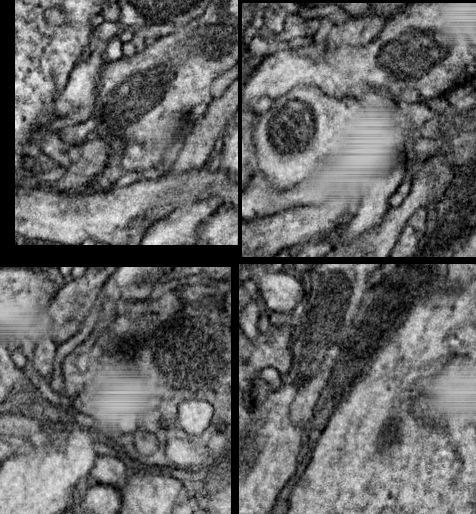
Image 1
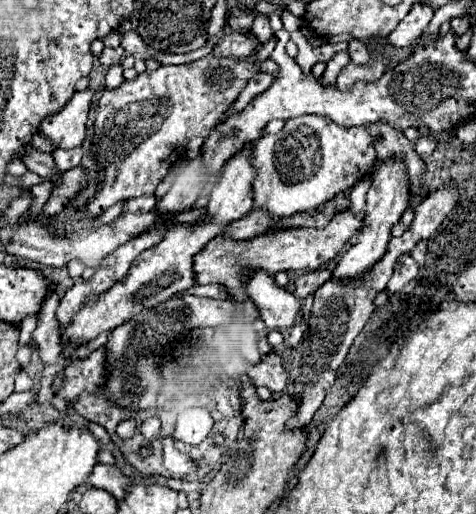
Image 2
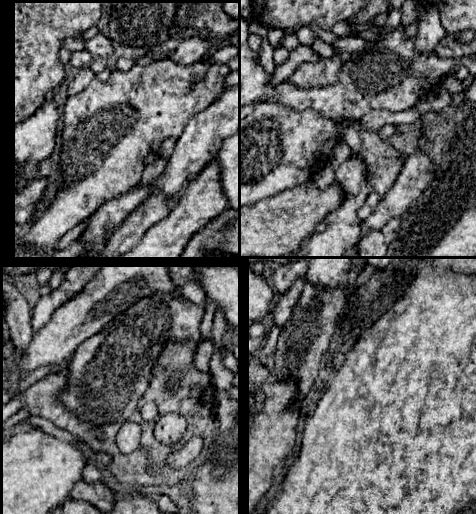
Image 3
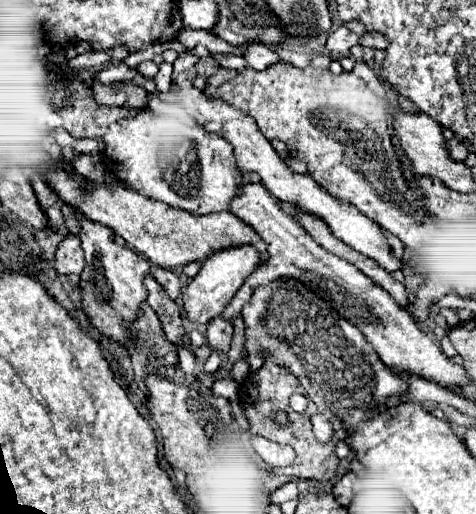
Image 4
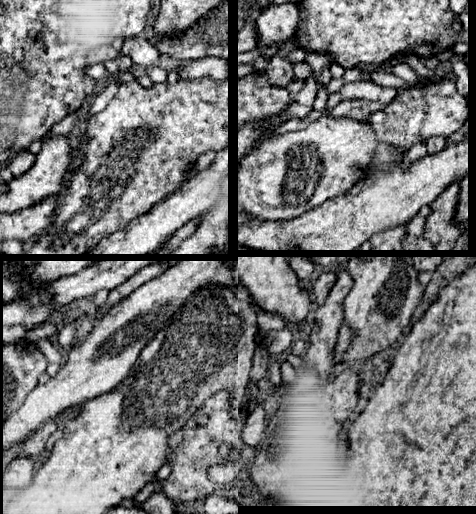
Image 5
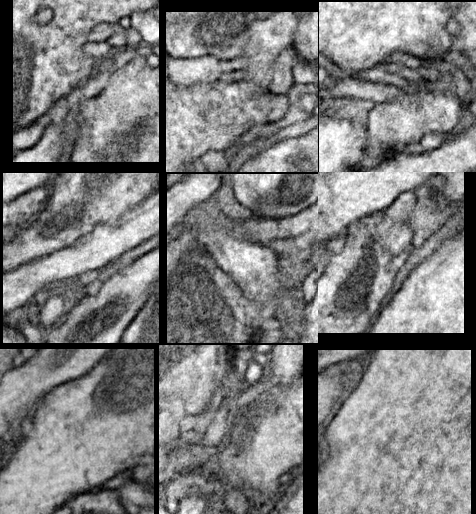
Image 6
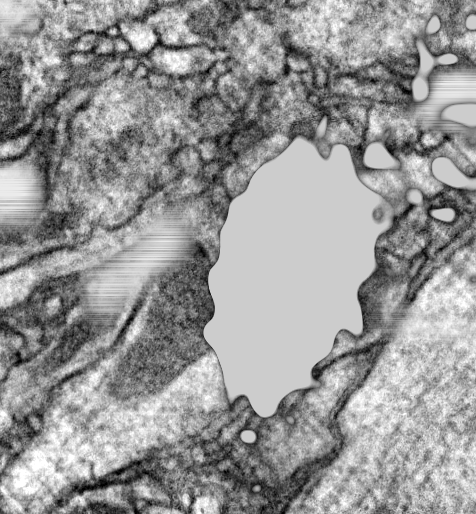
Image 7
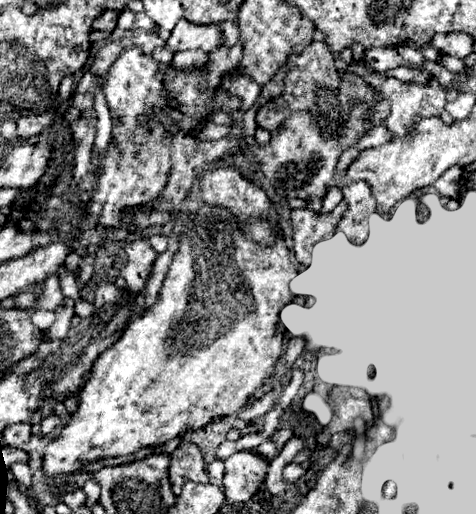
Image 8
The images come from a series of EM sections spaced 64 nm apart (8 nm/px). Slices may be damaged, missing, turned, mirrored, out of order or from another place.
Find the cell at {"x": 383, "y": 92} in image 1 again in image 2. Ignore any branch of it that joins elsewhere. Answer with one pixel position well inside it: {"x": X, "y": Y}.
{"x": 389, "y": 142}

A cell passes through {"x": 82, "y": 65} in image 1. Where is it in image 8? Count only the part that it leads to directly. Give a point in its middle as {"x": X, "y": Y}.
{"x": 24, "y": 166}

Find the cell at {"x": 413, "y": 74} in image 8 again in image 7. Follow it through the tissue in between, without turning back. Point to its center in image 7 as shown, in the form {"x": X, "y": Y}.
{"x": 334, "y": 101}

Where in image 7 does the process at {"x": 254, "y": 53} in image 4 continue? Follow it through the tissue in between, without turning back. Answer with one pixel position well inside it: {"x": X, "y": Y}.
{"x": 177, "y": 63}

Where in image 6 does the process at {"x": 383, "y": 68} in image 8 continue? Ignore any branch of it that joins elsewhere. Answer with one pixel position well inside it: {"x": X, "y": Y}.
{"x": 310, "y": 102}

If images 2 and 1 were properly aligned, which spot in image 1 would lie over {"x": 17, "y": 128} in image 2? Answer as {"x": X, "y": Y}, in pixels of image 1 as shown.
{"x": 21, "y": 107}

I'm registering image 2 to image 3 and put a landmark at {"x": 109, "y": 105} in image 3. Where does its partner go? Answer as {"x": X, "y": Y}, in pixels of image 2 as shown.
{"x": 138, "y": 102}

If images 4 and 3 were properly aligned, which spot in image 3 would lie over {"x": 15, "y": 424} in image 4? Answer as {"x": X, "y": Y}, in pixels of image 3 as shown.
{"x": 443, "y": 408}

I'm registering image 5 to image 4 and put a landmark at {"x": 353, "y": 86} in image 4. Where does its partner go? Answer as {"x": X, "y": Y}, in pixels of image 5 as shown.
{"x": 127, "y": 99}

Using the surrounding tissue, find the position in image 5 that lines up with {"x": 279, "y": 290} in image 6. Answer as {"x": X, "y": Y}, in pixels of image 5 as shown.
{"x": 290, "y": 293}

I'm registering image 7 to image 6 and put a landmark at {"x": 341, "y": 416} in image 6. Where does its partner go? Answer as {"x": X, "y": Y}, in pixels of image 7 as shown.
{"x": 347, "y": 409}

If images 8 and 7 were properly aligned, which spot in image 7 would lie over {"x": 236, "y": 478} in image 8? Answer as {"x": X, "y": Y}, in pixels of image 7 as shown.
{"x": 203, "y": 504}

